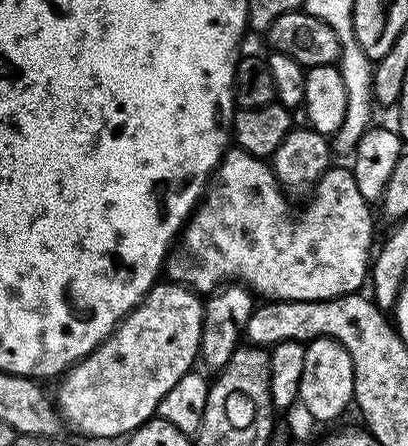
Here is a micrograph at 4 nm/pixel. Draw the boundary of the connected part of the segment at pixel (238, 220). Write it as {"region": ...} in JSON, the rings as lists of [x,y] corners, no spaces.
{"region":[[[230,148],[214,169],[192,217],[165,256],[164,276],[198,295],[212,294],[226,283],[240,283],[258,298],[270,301],[326,301],[358,292],[370,276],[375,241],[373,245],[373,213],[369,210],[372,208],[359,195],[352,168],[330,167],[313,187],[309,206],[302,213],[293,214],[288,203],[268,160]]]}

